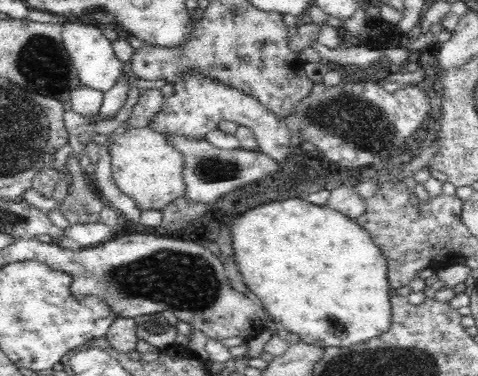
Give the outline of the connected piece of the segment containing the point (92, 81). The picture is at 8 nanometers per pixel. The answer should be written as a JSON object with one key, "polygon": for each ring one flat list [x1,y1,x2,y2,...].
{"polygon":[[77,18,62,20,62,40,83,86,106,93,116,84,122,74,123,63,116,57,112,41,104,36,100,24,84,23]]}

